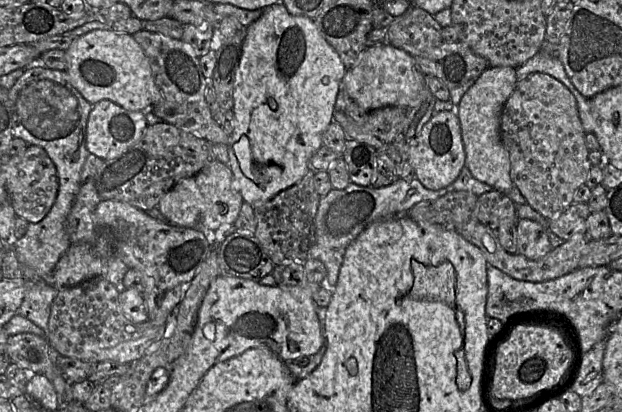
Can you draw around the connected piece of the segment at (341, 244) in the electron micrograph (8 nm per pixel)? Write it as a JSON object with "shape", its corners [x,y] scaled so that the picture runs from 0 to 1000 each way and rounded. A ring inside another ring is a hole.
{"shape":[[[751,403],[743,408],[740,425],[727,447],[701,464],[685,459],[669,432],[664,437],[643,432],[635,444],[611,456],[563,444],[550,461],[534,459],[524,476],[513,476],[513,498],[502,544],[502,590],[495,604],[495,626],[510,629],[523,643],[527,697],[535,704],[558,600],[595,544],[653,522],[656,510],[674,490],[701,485],[723,466],[751,464],[768,478],[789,461],[793,461],[789,451],[765,437]]]}

